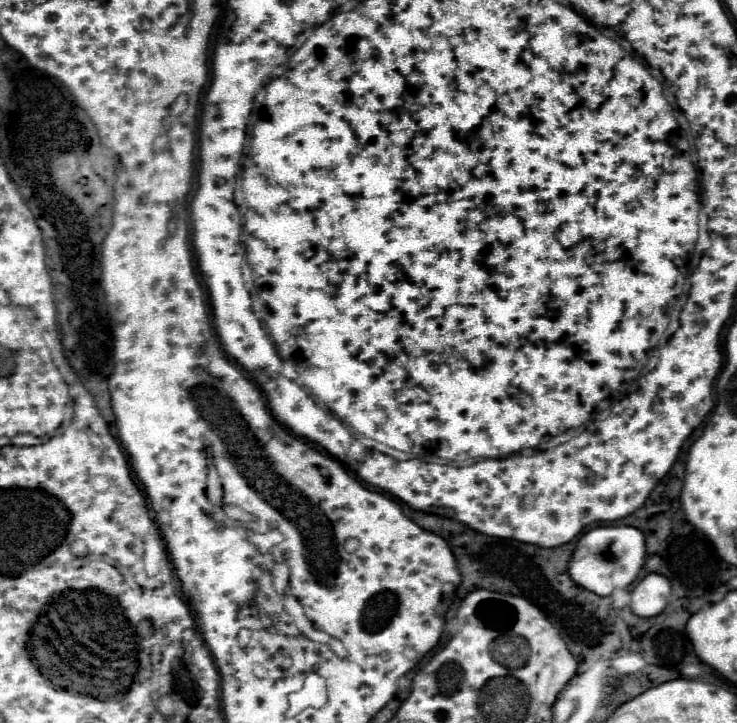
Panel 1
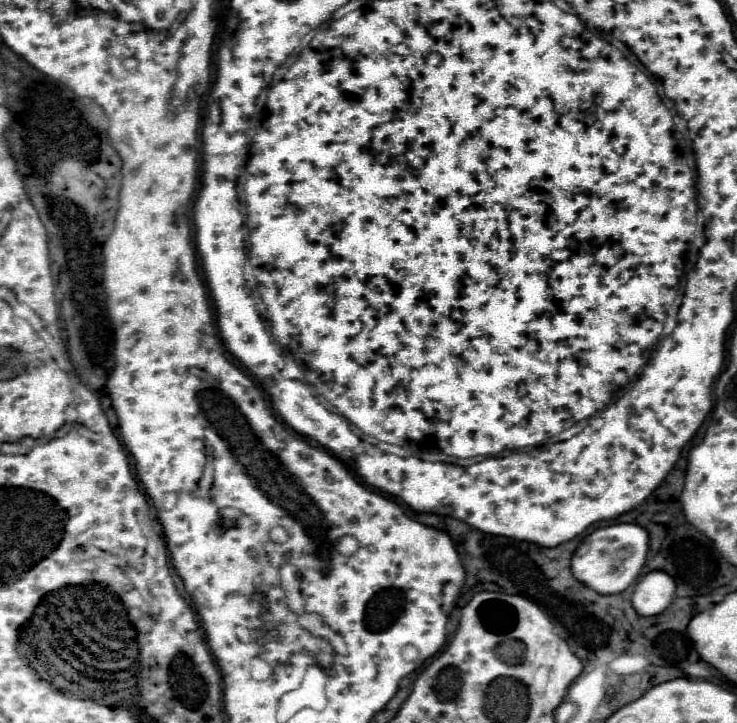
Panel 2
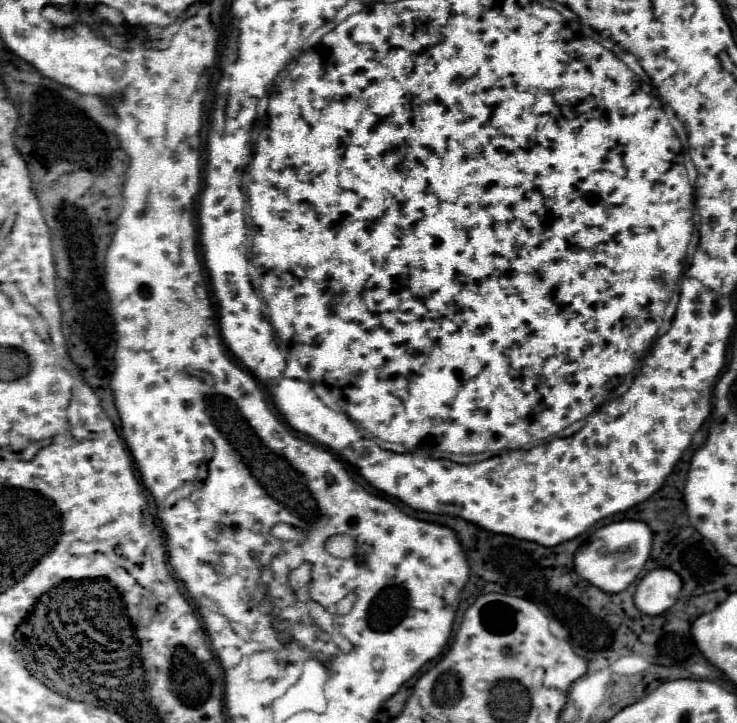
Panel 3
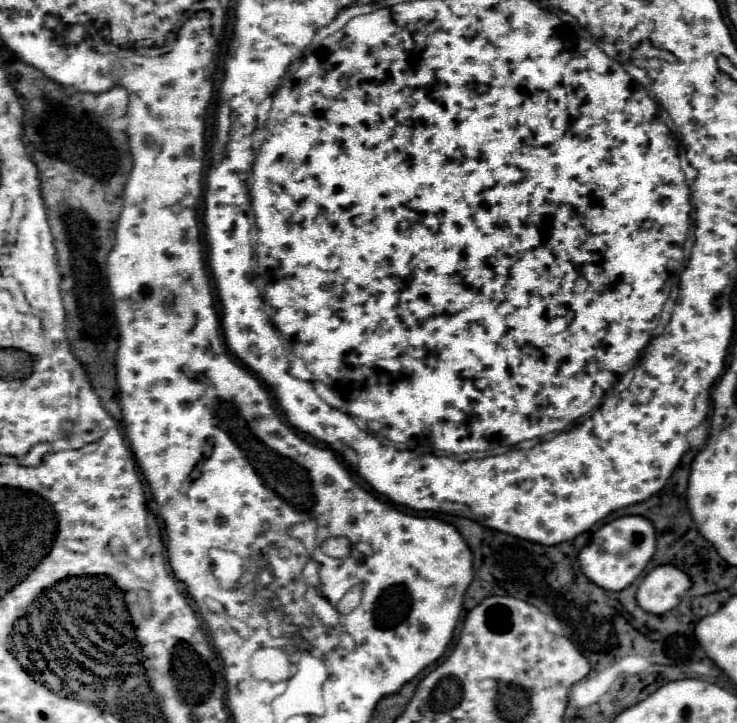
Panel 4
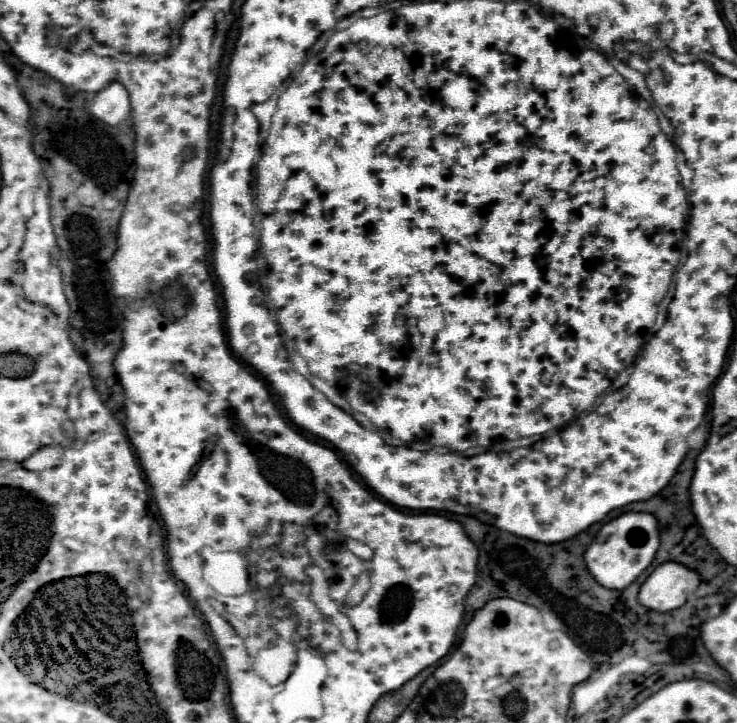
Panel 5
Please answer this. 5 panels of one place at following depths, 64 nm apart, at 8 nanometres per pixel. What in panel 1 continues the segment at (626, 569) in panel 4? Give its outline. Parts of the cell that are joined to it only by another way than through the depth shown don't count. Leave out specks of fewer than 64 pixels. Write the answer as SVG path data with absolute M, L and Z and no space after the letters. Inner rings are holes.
M598 526L588 530L576 544L576 550L572 552L572 558L568 562L570 578L598 594L598 596L610 596L616 588L628 588L640 568L644 566L646 546L644 546L644 534L638 528L632 526Z

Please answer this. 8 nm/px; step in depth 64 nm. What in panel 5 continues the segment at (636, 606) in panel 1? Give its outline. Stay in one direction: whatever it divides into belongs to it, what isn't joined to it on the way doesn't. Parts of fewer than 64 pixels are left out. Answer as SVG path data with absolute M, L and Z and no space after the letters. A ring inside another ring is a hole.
M664 562L640 586L638 602L654 612L670 612L680 608L698 584L698 572L678 562Z

